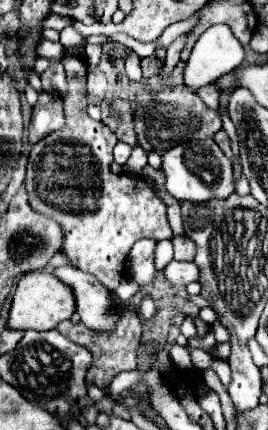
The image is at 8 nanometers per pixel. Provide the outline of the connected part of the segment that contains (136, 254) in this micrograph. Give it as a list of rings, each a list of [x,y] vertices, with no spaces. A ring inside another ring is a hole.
[[[143,238],[133,244],[133,248],[127,256],[127,274],[139,286],[147,286],[155,278],[155,266],[153,266],[155,246],[157,246],[157,240]]]

